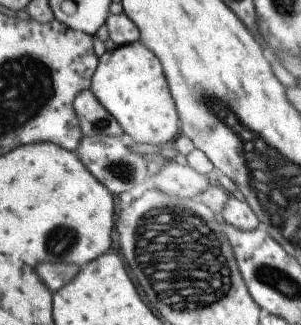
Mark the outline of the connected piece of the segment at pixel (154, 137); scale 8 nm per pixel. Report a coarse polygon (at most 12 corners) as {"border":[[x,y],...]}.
{"border":[[138,39],[106,49],[95,99],[135,143],[171,143],[178,115]]}

